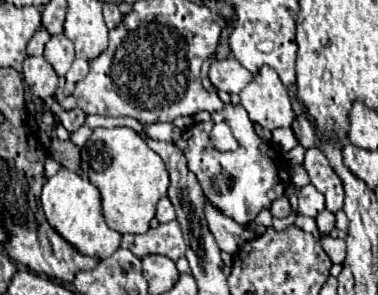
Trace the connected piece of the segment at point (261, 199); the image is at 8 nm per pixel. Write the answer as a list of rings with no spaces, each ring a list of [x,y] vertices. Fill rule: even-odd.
[[[227,105],[227,125],[239,141],[237,151],[215,151],[209,143],[211,125],[213,123],[195,123],[193,127],[185,129],[177,141],[177,147],[185,153],[189,169],[197,175],[209,203],[239,225],[245,225],[253,221],[261,209],[271,207],[275,199],[283,197],[289,183],[289,173],[283,171],[279,153],[257,137],[257,133],[253,131],[253,123],[241,105]]]

